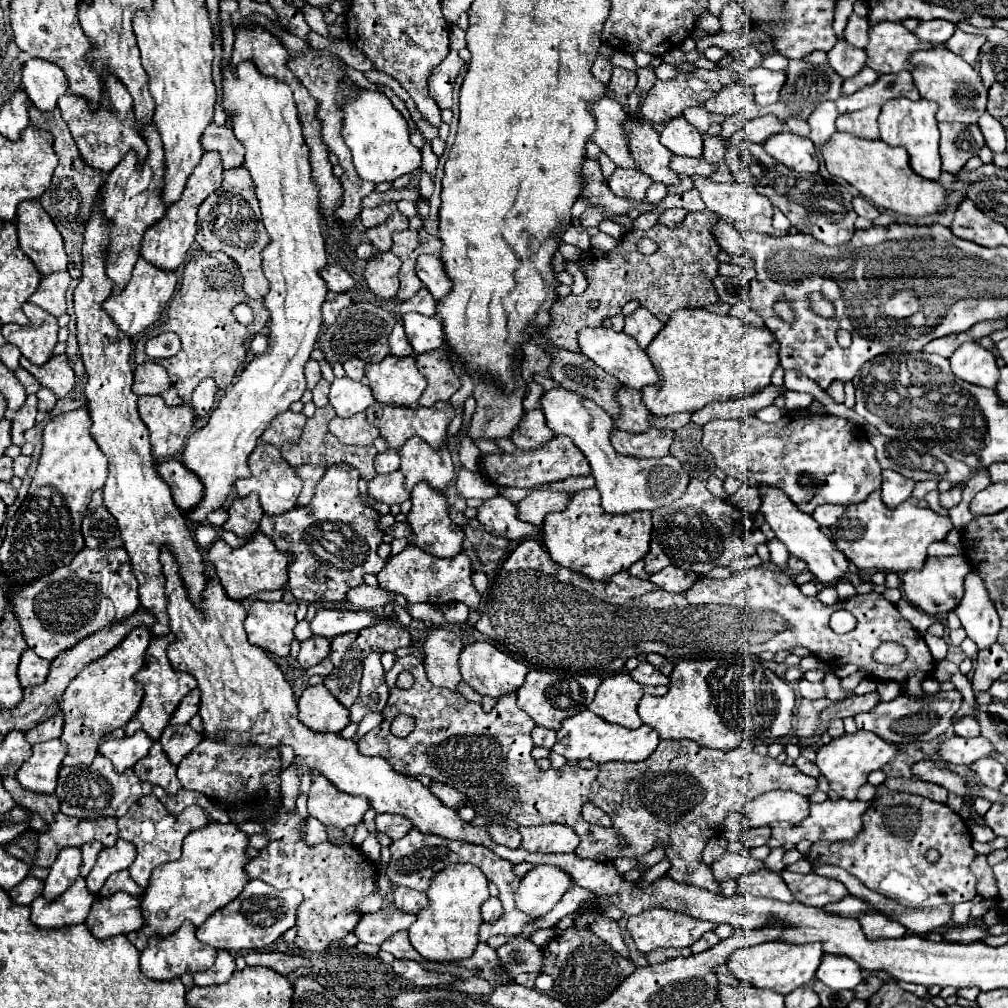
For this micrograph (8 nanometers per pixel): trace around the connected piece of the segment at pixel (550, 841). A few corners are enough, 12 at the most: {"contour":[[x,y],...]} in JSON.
{"contour":[[566,825],[518,827],[530,853],[572,853],[580,839]]}

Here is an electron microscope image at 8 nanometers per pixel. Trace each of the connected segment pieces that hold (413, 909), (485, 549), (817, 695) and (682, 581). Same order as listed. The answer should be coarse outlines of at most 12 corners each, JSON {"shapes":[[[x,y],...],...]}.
{"shapes":[[[398,887],[394,905],[404,913],[418,913],[428,907],[422,891]],[[478,519],[464,533],[473,571],[492,573],[508,557],[508,539],[488,535]],[[800,681],[798,691],[806,699],[826,697],[822,683]],[[678,567],[650,575],[650,581],[664,591],[682,593],[698,575]]]}

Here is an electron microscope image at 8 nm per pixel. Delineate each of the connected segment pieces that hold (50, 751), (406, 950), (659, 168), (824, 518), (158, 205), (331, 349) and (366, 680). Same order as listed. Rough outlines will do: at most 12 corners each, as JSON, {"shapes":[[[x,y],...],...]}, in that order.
{"shapes":[[[36,743],[16,773],[22,787],[52,793],[66,745]],[[408,930],[388,937],[382,951],[398,959],[424,961],[410,945]],[[626,123],[640,171],[666,187],[680,183],[670,171],[674,153],[648,123]],[[822,505],[812,513],[820,525],[832,527],[846,507]],[[146,123],[148,155],[112,169],[102,209],[112,221],[106,275],[130,281],[144,231],[166,205],[164,147]],[[348,305],[318,341],[326,361],[378,363],[398,319]],[[380,651],[364,659],[360,695],[350,707],[350,721],[380,713],[388,687]]]}

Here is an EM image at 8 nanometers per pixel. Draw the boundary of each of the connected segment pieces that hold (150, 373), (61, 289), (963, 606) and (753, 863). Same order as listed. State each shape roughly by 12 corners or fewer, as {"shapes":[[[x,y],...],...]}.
{"shapes":[[[154,361],[134,369],[136,395],[160,395],[172,387]],[[68,271],[42,277],[28,301],[50,315],[66,313]],[[966,575],[952,613],[980,649],[998,639],[1000,619],[980,575]],[[728,851],[712,865],[718,881],[766,869],[764,861]]]}

